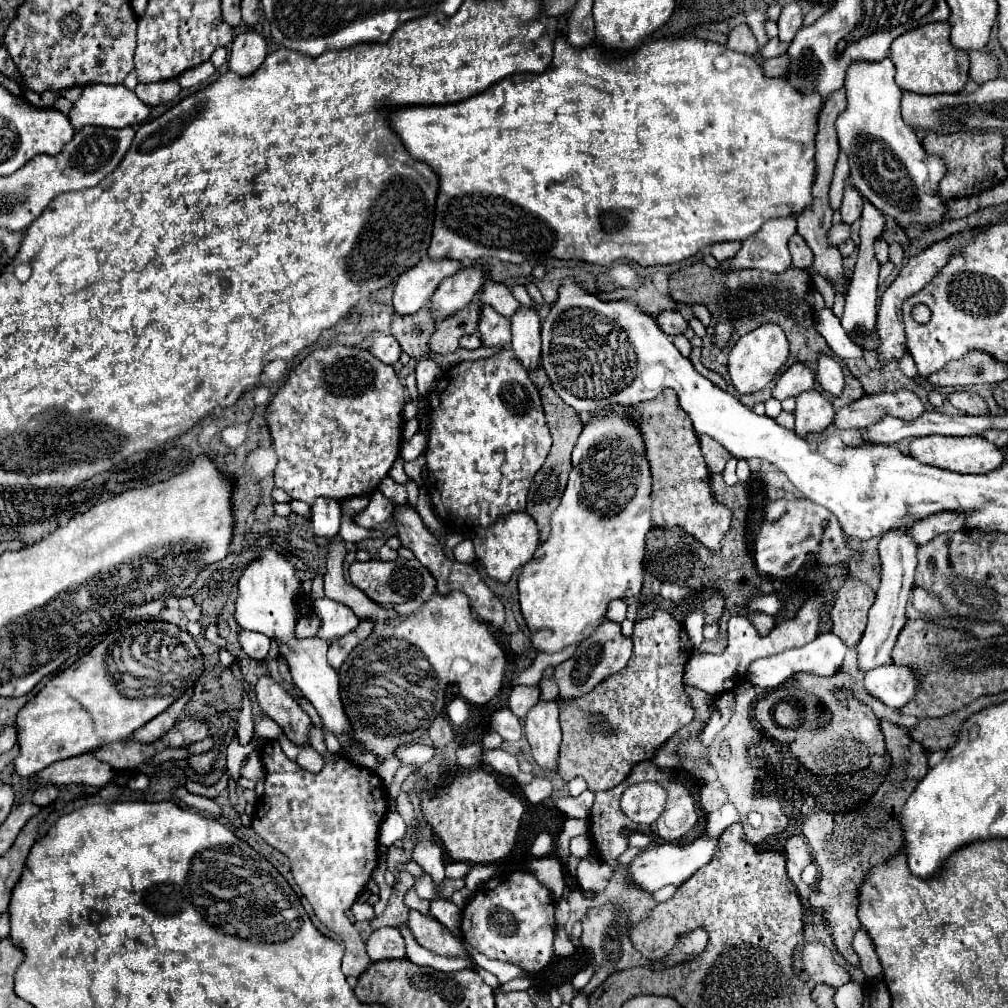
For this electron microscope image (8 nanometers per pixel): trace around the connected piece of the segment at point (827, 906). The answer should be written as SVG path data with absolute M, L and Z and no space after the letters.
M881 721L881 731L885 735L885 749L891 755L891 769L881 787L867 803L849 813L815 813L807 817L801 831L811 847L813 861L821 871L817 889L811 895L811 903L815 903L817 909L827 911L833 943L849 965L859 965L859 959L851 949L853 935L855 931L859 931L859 919L855 911L859 885L867 877L867 869L871 869L871 865L885 863L899 851L899 847L903 847L903 837L899 835L899 811L903 809L907 795L915 791L919 779L923 779L929 769L927 751L923 751L919 743L911 741L907 729L901 729L899 725L893 725L889 721Z

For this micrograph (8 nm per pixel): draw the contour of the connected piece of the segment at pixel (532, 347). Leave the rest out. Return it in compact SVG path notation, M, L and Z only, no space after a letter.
M521 307L519 313L511 317L513 343L511 349L527 371L541 367L541 335L539 335L539 315L535 309Z

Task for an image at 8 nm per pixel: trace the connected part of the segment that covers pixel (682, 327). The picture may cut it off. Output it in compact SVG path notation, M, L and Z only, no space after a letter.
M663 311L659 317L657 317L657 323L659 327L669 335L669 337L675 337L675 335L681 335L687 331L689 323L681 317L679 311Z

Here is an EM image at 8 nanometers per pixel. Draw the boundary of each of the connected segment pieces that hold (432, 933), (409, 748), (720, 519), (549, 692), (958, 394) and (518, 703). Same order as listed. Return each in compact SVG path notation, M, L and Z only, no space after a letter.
M409 911L409 919L405 925L411 929L411 935L415 935L417 943L437 955L467 955L467 951L461 945L461 939L451 935L439 921L435 921L431 915L423 915L419 911Z
M403 745L397 749L397 757L401 759L401 765L415 765L417 769L423 767L429 759L433 759L435 749L429 745Z
M663 391L651 401L633 407L615 407L615 413L629 413L639 421L647 445L647 457L653 473L653 505L651 519L655 527L679 525L713 552L719 552L721 542L731 526L731 511L719 505L709 491L709 471L705 467L699 439L689 417L679 409L673 391Z
M551 666L547 668L542 675L542 678L540 680L540 686L541 686L541 699L543 700L552 700L556 699L557 695L559 695L559 688L555 681L553 680L553 672L554 667Z
M955 391L949 395L949 401L965 415L989 415L989 407L977 393L973 395L969 391Z
M515 687L509 695L511 711L529 711L539 699L539 687Z

